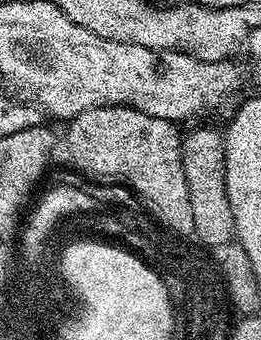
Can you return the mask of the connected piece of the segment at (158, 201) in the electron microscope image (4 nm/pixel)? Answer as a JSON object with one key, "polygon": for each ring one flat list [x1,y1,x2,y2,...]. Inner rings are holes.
{"polygon":[[96,107,68,120,66,127,69,127,65,131,65,143,69,146,70,160,76,160,86,168,95,167,96,173,131,179,131,183,137,183,138,189,147,195,149,207,161,219,170,227,185,228,185,223,192,217,191,201,187,177,183,177,183,135,180,130,177,132,176,122,151,117,133,107]]}

